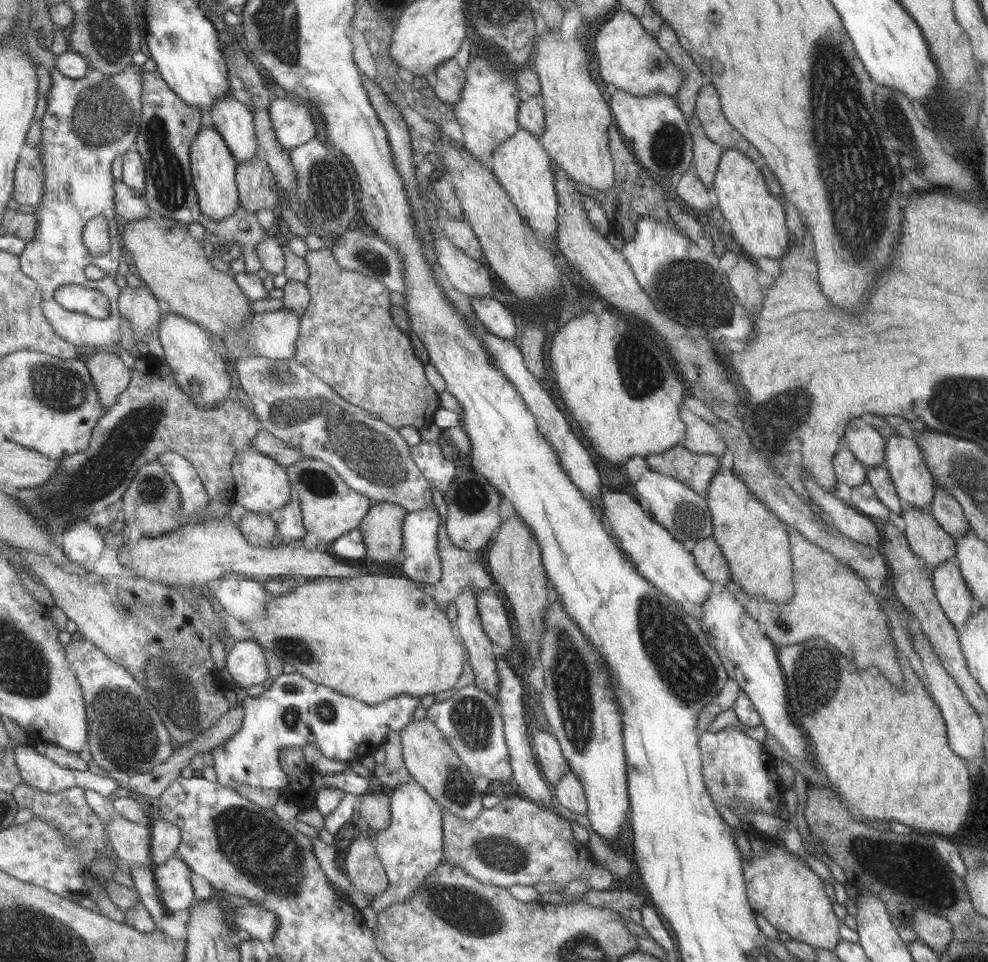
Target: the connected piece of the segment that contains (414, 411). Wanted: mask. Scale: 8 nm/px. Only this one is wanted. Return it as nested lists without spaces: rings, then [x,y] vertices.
[[[331,248],[309,250],[309,282],[311,288],[311,306],[307,314],[301,318],[301,336],[297,340],[295,358],[303,362],[309,370],[319,374],[337,394],[341,394],[347,402],[369,410],[373,416],[389,422],[393,428],[413,426],[415,430],[429,428],[431,424],[441,424],[443,410],[439,402],[439,394],[429,384],[425,376],[425,364],[415,356],[415,348],[411,340],[399,330],[391,316],[391,290],[377,278],[369,278],[365,274],[345,270]]]

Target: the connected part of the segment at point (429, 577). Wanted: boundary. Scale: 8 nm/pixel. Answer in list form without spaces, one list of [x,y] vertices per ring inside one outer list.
[[[433,506],[421,512],[413,512],[405,518],[403,526],[403,536],[405,536],[405,562],[403,562],[403,574],[415,582],[435,586],[443,580],[445,574],[445,564],[441,562],[441,516]]]

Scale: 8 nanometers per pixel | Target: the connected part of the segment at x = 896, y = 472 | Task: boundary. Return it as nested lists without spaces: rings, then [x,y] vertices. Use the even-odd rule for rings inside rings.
[[[891,436],[885,444],[885,468],[901,502],[915,510],[927,510],[933,502],[935,480],[925,466],[919,444],[913,438]]]

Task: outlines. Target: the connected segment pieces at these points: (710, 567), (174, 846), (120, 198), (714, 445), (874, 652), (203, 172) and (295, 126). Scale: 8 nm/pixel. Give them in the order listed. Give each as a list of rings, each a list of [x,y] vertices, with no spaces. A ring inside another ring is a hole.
[[[707,538],[697,542],[693,548],[693,556],[697,560],[697,568],[717,586],[717,590],[727,590],[727,584],[731,582],[727,562],[723,556],[723,548],[715,542],[715,538]]]
[[[157,820],[153,826],[153,866],[161,866],[173,856],[183,842],[183,830],[179,824],[169,820]]]
[[[123,180],[115,182],[115,210],[121,218],[125,218],[129,224],[131,222],[139,222],[145,220],[149,216],[155,216],[151,208],[145,206],[143,202],[145,198],[141,196],[141,192],[133,190],[131,186],[127,186]]]
[[[683,408],[681,418],[685,418],[687,424],[687,436],[685,436],[685,448],[695,454],[715,454],[723,458],[725,454],[725,438],[723,432],[719,432],[715,426],[711,426],[707,420],[701,420],[691,410]]]
[[[789,528],[789,548],[793,550],[793,586],[795,594],[787,604],[777,604],[769,620],[763,622],[769,630],[783,626],[773,636],[767,636],[771,644],[795,644],[803,640],[823,640],[835,646],[845,658],[849,658],[855,668],[865,670],[869,666],[879,668],[879,672],[895,686],[905,682],[901,666],[897,666],[893,642],[889,638],[887,616],[879,606],[879,600],[867,592],[865,580],[857,576],[855,570],[839,564],[833,554],[825,552],[817,544],[805,540],[799,532]]]
[[[205,128],[193,140],[191,146],[191,166],[193,166],[193,180],[195,190],[199,196],[201,212],[211,220],[225,220],[237,214],[241,208],[241,192],[237,186],[237,160],[229,150],[225,138],[219,134],[217,128]]]
[[[277,98],[269,108],[269,112],[277,138],[281,140],[281,146],[285,146],[285,150],[291,152],[315,140],[317,128],[315,128],[315,120],[311,120],[311,110],[307,104]]]

